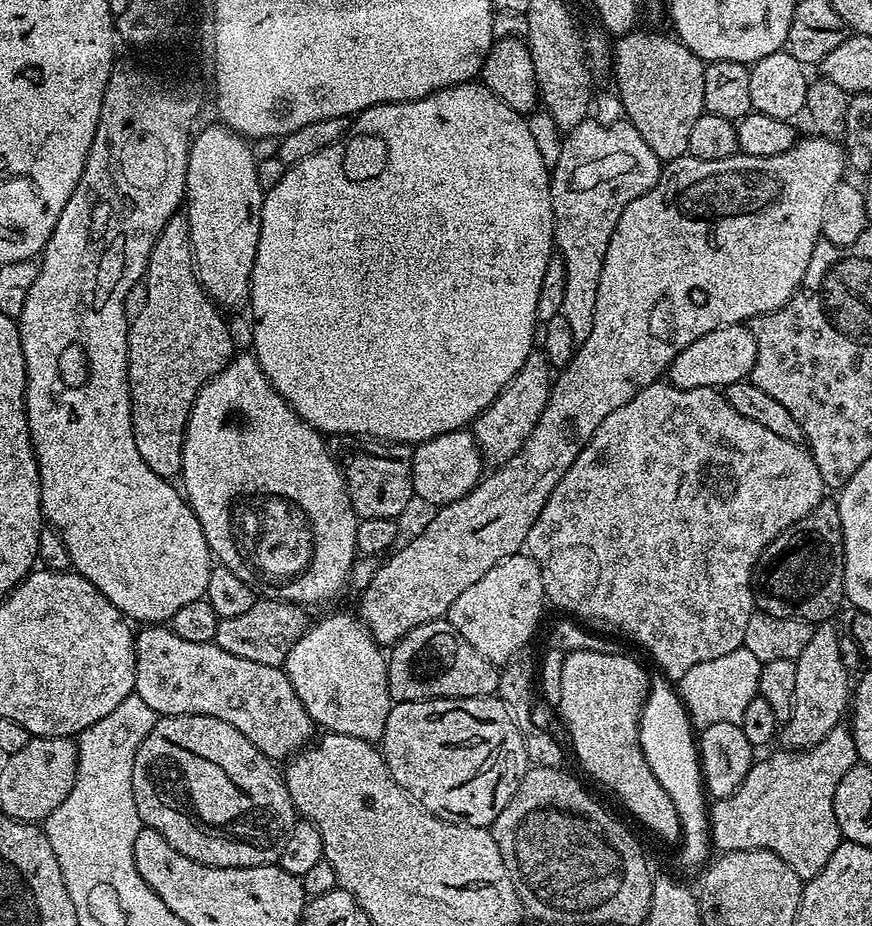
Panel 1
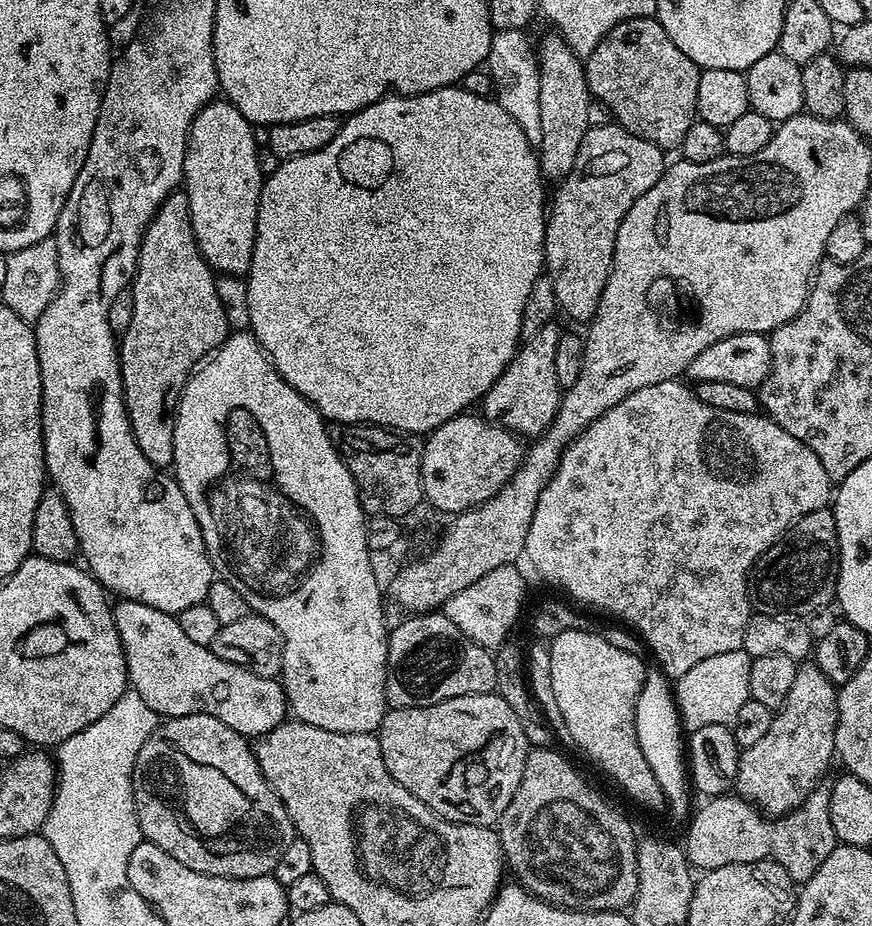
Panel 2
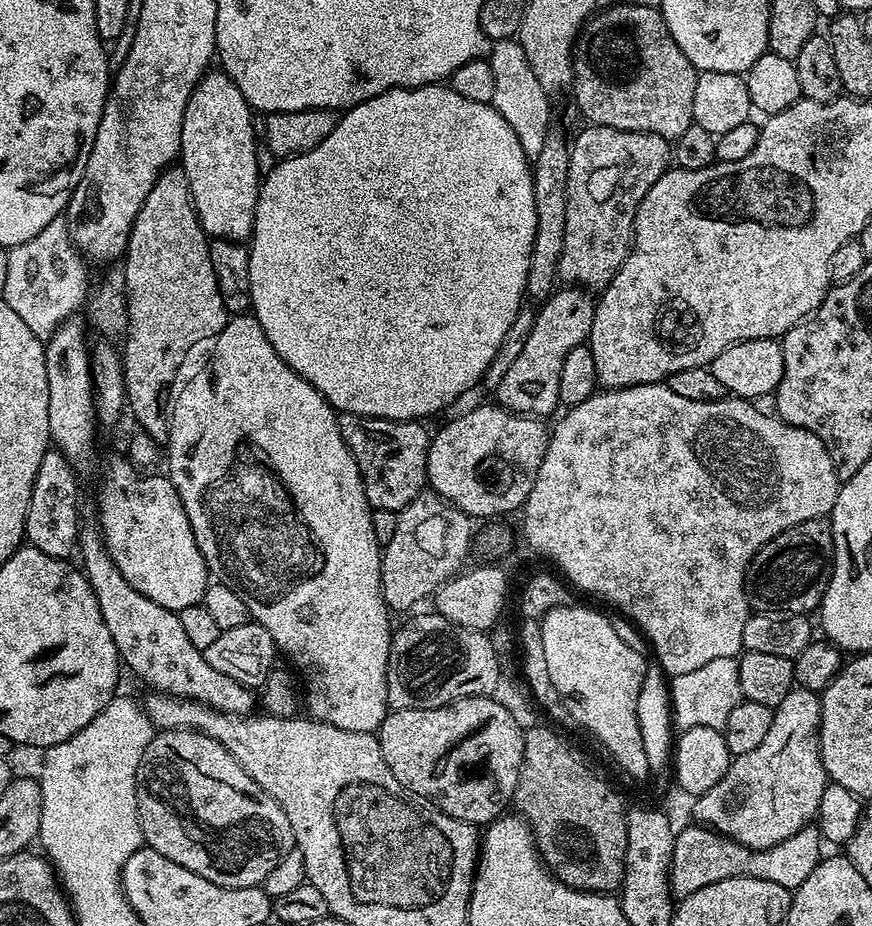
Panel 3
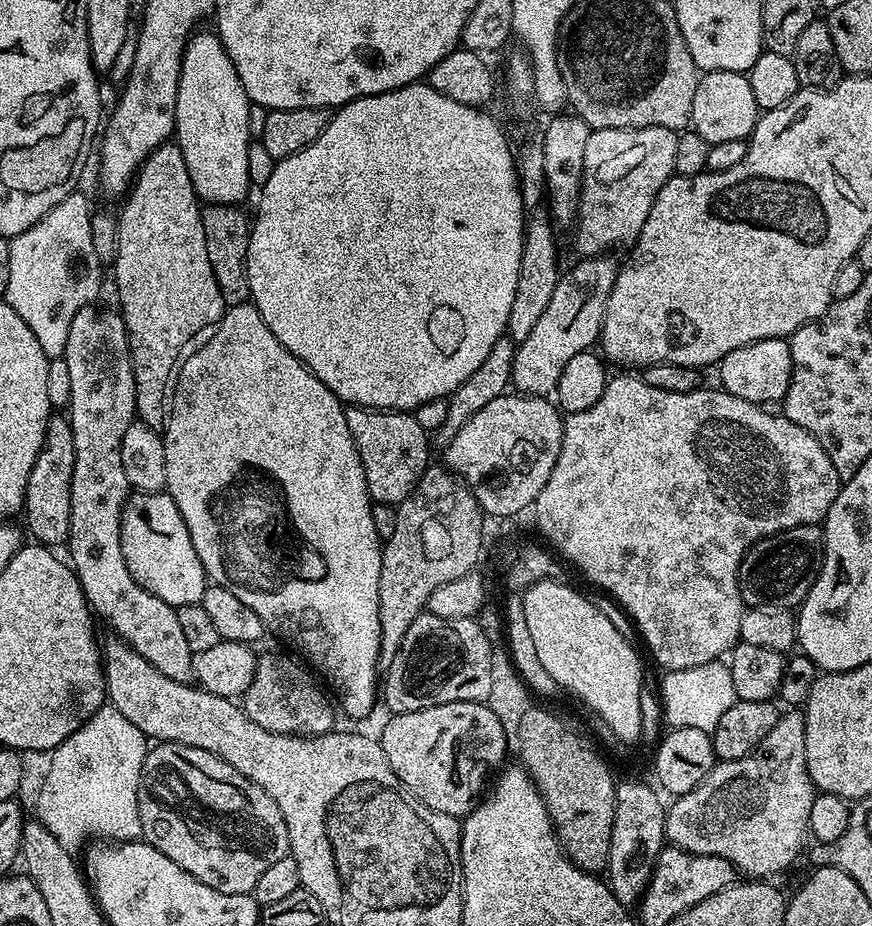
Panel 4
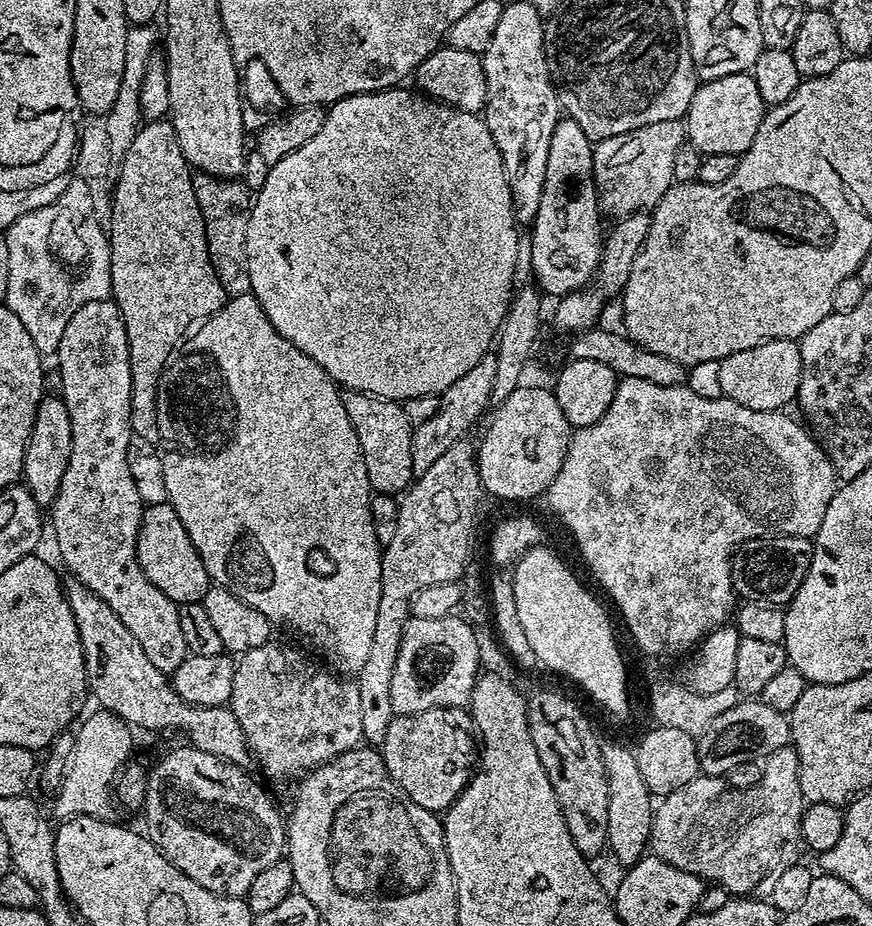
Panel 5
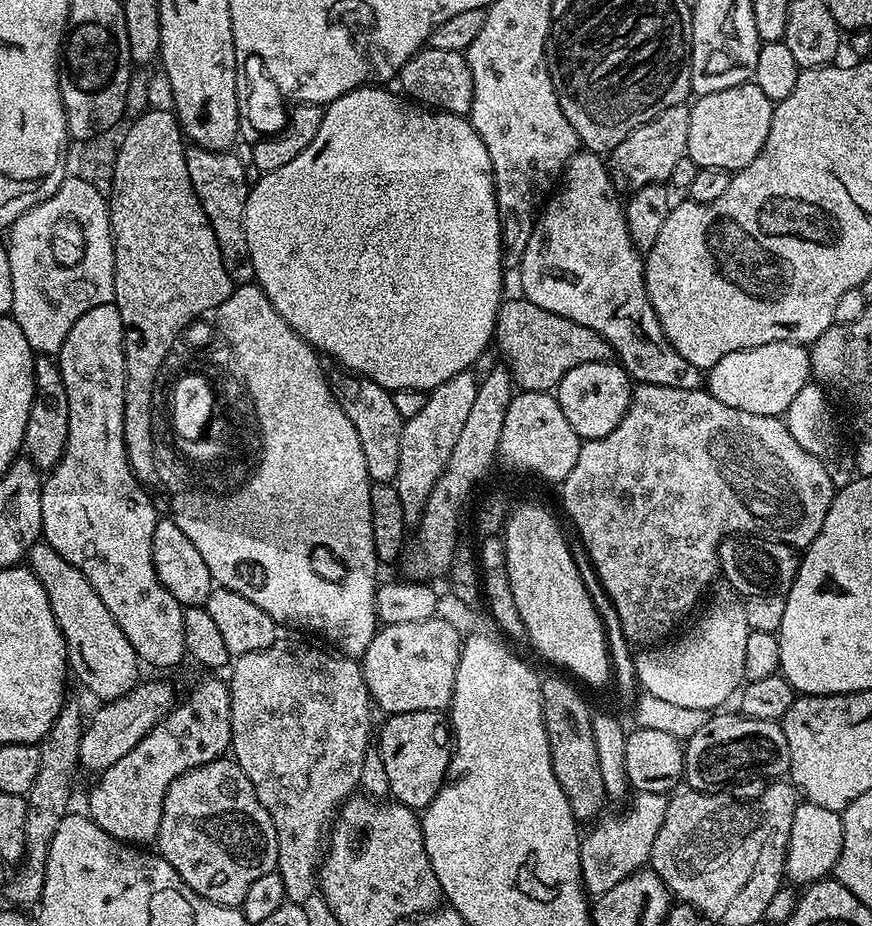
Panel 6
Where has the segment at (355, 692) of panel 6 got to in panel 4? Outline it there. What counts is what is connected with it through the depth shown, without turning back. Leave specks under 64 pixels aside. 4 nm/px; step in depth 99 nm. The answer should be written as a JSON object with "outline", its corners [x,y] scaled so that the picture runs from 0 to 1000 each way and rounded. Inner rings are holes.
{"outline":[[[307,704],[295,712],[291,732],[278,753],[281,771],[296,780],[300,788],[310,788],[314,793],[350,796],[382,789],[384,782],[381,781],[386,773],[382,757],[372,753],[373,744],[362,740],[364,731],[357,725],[343,712],[330,708],[321,704]]]}

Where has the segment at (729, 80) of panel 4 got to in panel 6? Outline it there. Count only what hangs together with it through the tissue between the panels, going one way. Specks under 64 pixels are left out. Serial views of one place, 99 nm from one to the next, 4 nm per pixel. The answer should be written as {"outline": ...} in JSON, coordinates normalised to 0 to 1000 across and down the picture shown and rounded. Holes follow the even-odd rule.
{"outline":[[[866,89],[837,93],[837,97],[823,97],[819,102],[798,104],[789,118],[791,145],[787,167],[803,181],[822,181],[841,188],[860,179],[860,175],[865,175],[865,171],[869,171],[869,166],[876,160],[878,149],[883,145],[886,116],[888,110],[883,106],[878,106],[878,102],[874,102],[874,97]]]}

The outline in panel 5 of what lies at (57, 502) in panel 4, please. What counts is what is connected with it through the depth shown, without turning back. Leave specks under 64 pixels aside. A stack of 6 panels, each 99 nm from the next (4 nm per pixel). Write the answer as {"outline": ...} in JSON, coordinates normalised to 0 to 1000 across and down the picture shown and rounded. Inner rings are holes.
{"outline":[[[52,425],[41,441],[41,450],[37,468],[28,491],[25,522],[34,529],[39,542],[44,542],[47,551],[58,550],[67,538],[67,525],[71,525],[71,516],[76,512],[76,499],[80,499],[80,486],[85,477],[85,464],[80,460],[80,443],[76,443],[76,434],[68,425]]]}

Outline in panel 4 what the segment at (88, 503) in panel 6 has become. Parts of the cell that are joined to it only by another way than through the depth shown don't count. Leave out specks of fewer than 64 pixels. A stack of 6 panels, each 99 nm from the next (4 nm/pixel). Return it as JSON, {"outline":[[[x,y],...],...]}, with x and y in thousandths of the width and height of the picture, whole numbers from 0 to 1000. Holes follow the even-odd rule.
{"outline":[[[102,330],[89,335],[89,339],[85,339],[85,348],[80,348],[80,361],[76,361],[76,378],[71,386],[71,394],[73,393],[73,402],[78,405],[78,428],[83,431],[83,445],[80,444],[80,452],[83,455],[83,463],[85,464],[85,512],[80,521],[80,572],[78,573],[78,582],[76,584],[76,593],[78,592],[77,604],[80,606],[84,618],[87,619],[89,629],[96,638],[96,645],[101,647],[101,654],[106,658],[111,666],[115,665],[130,678],[132,686],[142,694],[150,698],[154,703],[167,711],[167,715],[172,715],[172,719],[177,719],[177,724],[181,724],[186,728],[190,728],[190,732],[200,732],[201,734],[214,735],[220,730],[220,708],[213,698],[213,689],[209,689],[209,679],[204,673],[204,663],[197,653],[186,650],[186,646],[181,646],[177,641],[172,641],[163,633],[158,633],[158,629],[154,629],[154,624],[149,620],[149,616],[144,616],[144,607],[140,603],[140,585],[138,584],[138,560],[140,559],[140,551],[149,535],[149,526],[146,521],[144,511],[140,505],[140,494],[136,483],[140,482],[140,471],[144,467],[144,462],[157,452],[156,447],[156,414],[154,413],[154,404],[151,403],[151,383],[147,377],[147,357],[142,351],[142,342],[136,336],[124,333],[110,333],[111,330]]]}

